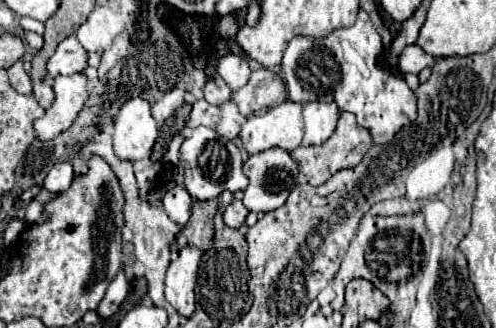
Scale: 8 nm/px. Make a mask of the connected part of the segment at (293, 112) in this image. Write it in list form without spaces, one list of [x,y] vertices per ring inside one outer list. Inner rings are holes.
[[[290,99],[264,113],[250,115],[240,131],[244,149],[250,155],[266,151],[274,145],[292,151],[302,143],[302,135],[302,103],[294,103]]]

